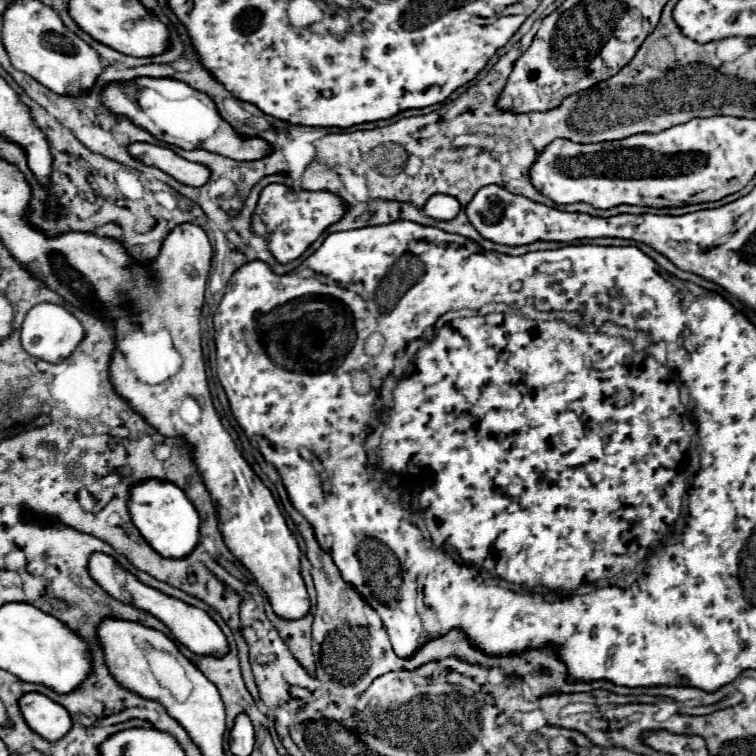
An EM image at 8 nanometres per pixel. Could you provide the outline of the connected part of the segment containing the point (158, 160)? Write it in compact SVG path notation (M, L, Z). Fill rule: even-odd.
M132 143L128 147L130 155L134 155L136 159L140 159L146 165L154 165L158 169L162 169L164 173L172 175L176 181L180 181L182 185L190 185L190 187L202 187L204 183L208 183L210 179L210 169L206 169L206 165L202 163L194 163L188 161L180 155L176 155L170 147L166 145L152 145L152 143Z

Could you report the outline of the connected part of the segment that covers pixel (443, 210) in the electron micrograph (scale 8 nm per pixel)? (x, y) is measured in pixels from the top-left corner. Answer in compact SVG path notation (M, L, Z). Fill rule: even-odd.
M436 195L436 203L426 203L424 207L424 213L438 221L454 219L458 211L460 211L460 203L450 195Z

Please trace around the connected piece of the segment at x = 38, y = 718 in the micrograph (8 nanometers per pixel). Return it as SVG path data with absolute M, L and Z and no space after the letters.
M26 693L20 699L20 709L28 727L48 741L62 739L72 727L68 711L42 693Z

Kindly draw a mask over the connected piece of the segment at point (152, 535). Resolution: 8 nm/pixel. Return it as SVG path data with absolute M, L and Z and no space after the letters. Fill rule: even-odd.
M146 479L136 483L130 489L128 509L142 537L152 545L156 553L160 553L166 559L182 559L190 555L200 541L198 513L194 505L188 501L188 497L184 495L184 491L178 489L174 483L158 481L158 479Z

